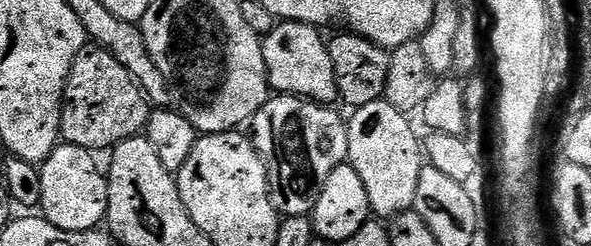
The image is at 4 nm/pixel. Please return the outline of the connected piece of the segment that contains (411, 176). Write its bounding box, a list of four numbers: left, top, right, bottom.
[347,98,425,217]

